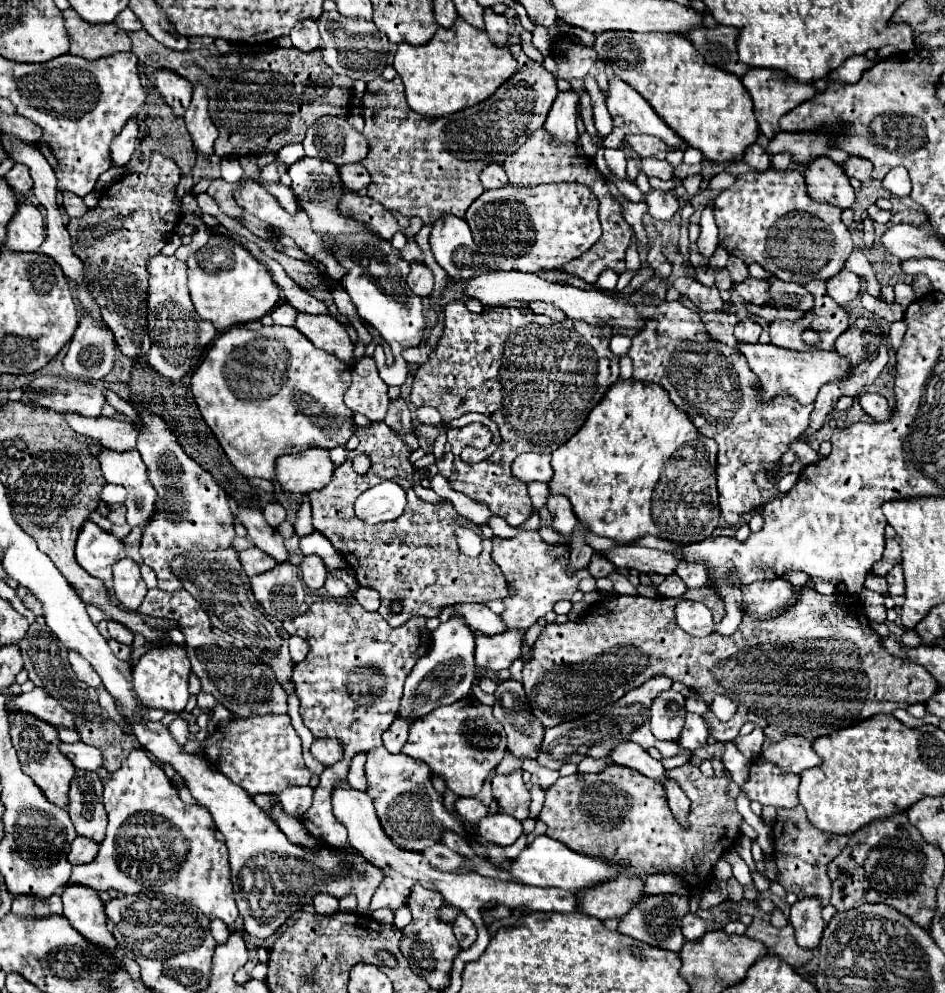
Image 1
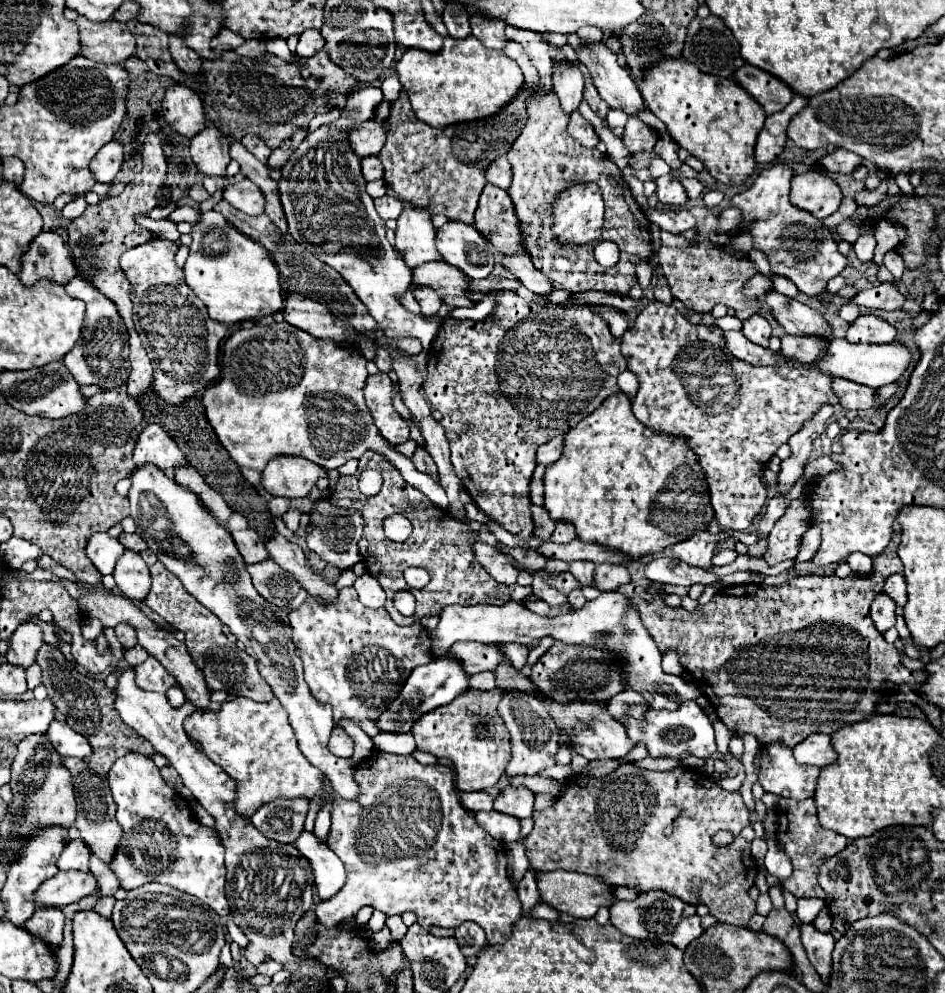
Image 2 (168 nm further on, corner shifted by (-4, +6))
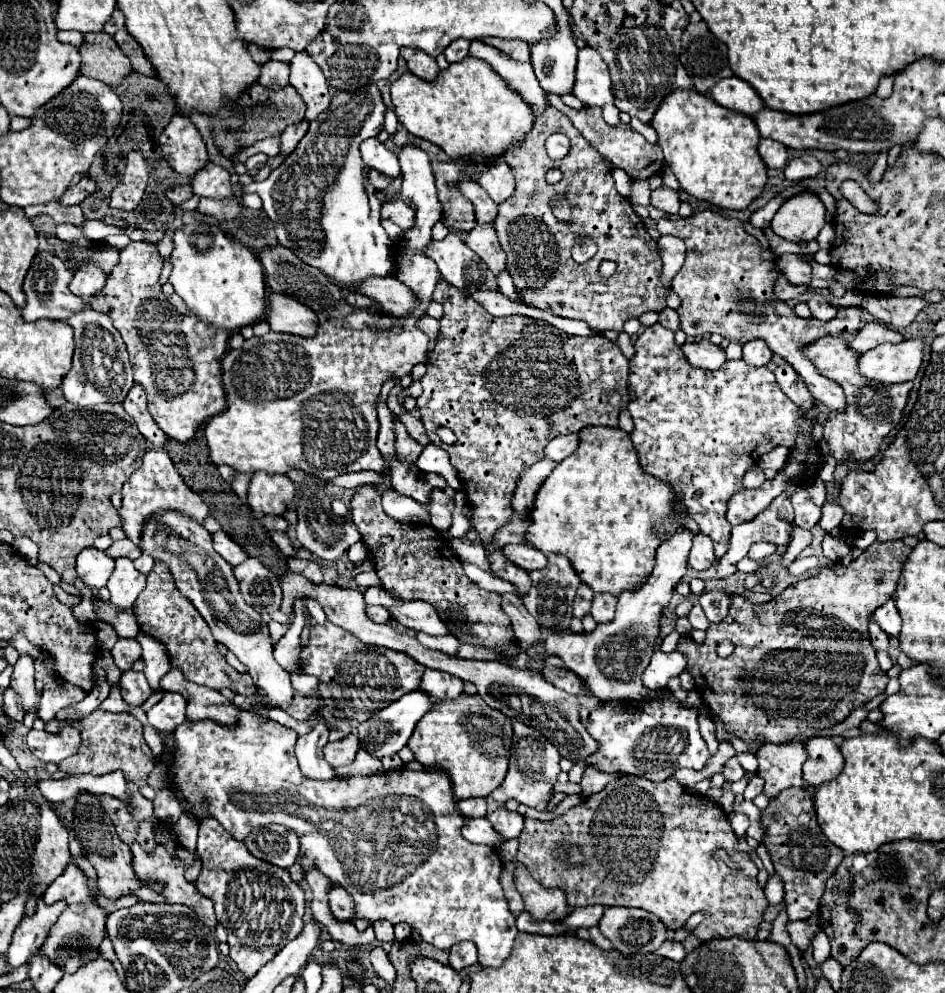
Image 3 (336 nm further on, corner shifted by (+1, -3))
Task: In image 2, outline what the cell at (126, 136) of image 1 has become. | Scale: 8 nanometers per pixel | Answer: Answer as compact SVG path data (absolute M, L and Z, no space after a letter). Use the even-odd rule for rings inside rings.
M113 139L101 151L93 157L93 173L97 175L97 181L101 183L111 183L113 177L119 173L123 165L123 143Z

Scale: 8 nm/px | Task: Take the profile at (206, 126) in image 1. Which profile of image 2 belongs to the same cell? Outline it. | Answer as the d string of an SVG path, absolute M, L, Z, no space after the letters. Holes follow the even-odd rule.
M207 125L205 129L201 129L191 139L191 159L197 165L197 169L201 173L205 173L205 175L225 175L225 167L231 161L231 157L229 157L229 141L225 139L225 135L215 125Z

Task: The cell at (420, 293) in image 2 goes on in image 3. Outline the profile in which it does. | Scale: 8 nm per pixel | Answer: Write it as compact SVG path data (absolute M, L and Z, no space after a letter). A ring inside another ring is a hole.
M424 316L424 318L420 318L420 330L424 330L430 340L438 340L438 336L440 336L440 322L430 318L430 316Z

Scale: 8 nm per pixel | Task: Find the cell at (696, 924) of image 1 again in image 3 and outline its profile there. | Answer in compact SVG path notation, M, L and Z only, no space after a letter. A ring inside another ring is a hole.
M666 940L656 952L656 956L662 956L662 958L672 958L676 962L680 962L684 958L684 948L680 942L672 942L672 940Z

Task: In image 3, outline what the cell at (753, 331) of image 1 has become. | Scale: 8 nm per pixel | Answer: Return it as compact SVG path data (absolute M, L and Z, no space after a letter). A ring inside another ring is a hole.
M750 340L748 344L744 344L744 362L760 368L766 366L772 360L772 350L762 342L762 340Z

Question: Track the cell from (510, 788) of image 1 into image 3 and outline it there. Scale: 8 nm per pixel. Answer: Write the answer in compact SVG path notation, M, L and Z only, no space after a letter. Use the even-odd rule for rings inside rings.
M498 808L492 814L488 814L486 818L490 820L490 824L500 834L502 840L518 838L524 828L524 818L518 812L508 812L506 808Z

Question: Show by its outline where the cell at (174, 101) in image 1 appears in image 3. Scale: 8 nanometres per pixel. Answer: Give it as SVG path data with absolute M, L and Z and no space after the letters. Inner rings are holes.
M176 114L168 128L160 136L162 156L168 164L188 178L192 178L198 170L208 164L206 144L198 132L198 128L190 122L190 118Z

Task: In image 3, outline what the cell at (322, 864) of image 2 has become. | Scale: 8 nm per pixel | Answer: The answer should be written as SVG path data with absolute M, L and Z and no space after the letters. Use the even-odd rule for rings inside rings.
M336 884L330 890L330 910L332 910L332 916L340 922L354 920L354 900L344 888Z

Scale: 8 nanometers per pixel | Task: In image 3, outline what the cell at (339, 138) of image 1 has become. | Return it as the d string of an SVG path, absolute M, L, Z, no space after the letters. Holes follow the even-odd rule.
M378 138L364 140L360 144L360 152L362 152L362 160L370 168L374 168L386 176L394 176L394 178L400 176L400 164L398 164L396 154L392 154Z

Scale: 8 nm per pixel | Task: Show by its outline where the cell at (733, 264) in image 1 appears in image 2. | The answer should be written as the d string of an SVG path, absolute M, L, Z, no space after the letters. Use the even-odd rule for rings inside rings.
M755 273L751 279L747 279L745 287L743 287L743 295L749 299L761 299L765 295L767 289L771 289L771 279L767 275Z

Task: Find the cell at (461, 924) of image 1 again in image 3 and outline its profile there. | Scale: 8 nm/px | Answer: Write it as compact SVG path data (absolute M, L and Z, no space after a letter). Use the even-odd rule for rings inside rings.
M460 942L450 948L450 966L456 972L460 972L468 966L474 966L476 962L478 962L478 952L472 942Z

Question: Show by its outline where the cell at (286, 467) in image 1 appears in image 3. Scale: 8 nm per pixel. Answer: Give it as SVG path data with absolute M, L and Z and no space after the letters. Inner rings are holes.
M254 472L252 480L248 484L248 506L254 514L284 514L288 504L294 502L294 490L296 490L296 486L288 476Z

